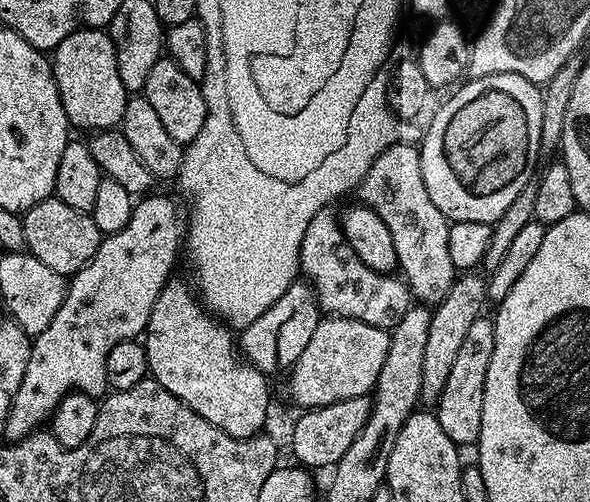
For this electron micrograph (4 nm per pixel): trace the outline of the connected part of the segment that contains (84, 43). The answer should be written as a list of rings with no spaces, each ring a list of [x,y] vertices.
[[[84,25],[72,31],[70,37],[66,37],[66,41],[62,41],[55,51],[51,52],[50,62],[52,75],[56,79],[56,88],[62,101],[62,109],[73,128],[81,127],[82,130],[88,131],[87,133],[119,128],[122,117],[126,113],[130,93],[122,85],[122,77],[118,77],[114,41],[107,30]]]

